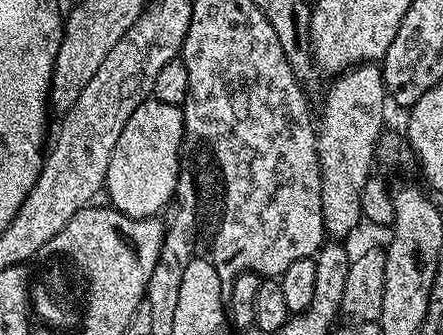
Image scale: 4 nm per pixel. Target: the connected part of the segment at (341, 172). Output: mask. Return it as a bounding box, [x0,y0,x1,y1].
[316,63,388,241]

